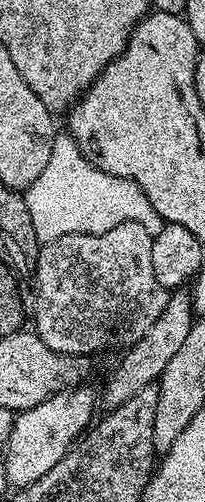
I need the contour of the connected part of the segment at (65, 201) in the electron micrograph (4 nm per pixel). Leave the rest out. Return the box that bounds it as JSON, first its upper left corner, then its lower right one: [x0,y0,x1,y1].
[24,133,163,245]

